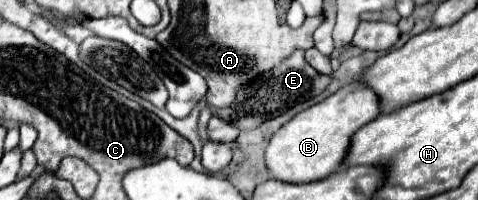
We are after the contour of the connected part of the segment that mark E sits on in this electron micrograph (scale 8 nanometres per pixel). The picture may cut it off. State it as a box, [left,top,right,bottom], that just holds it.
[211,51,331,131]

